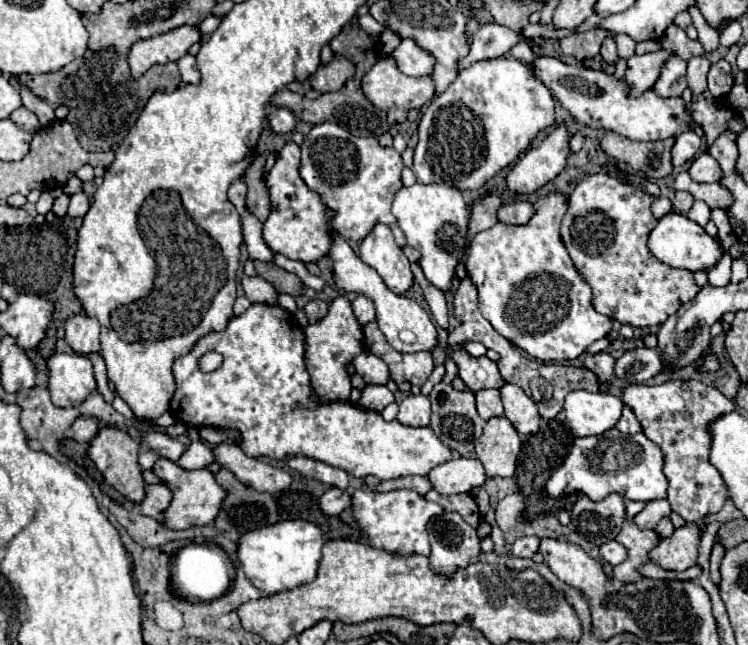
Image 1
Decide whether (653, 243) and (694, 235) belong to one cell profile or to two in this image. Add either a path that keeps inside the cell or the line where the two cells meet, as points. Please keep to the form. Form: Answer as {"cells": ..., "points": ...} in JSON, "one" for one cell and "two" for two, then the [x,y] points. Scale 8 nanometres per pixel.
{"cells":"one","points":[[673,244]]}

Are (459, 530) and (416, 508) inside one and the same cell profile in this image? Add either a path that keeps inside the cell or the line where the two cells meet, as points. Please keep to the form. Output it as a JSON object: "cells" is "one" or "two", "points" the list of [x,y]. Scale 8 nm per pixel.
{"cells":"two","points":[[427,557],[431,552],[427,531],[428,522],[435,515],[442,514],[443,510]]}

